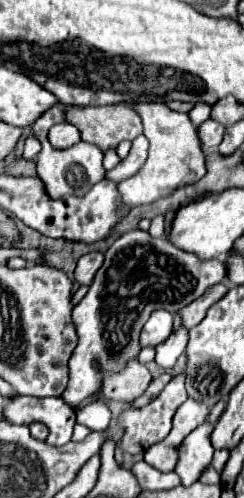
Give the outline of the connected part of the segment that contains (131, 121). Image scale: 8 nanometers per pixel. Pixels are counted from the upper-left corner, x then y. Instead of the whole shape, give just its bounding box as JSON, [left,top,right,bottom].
[66,103,143,150]

